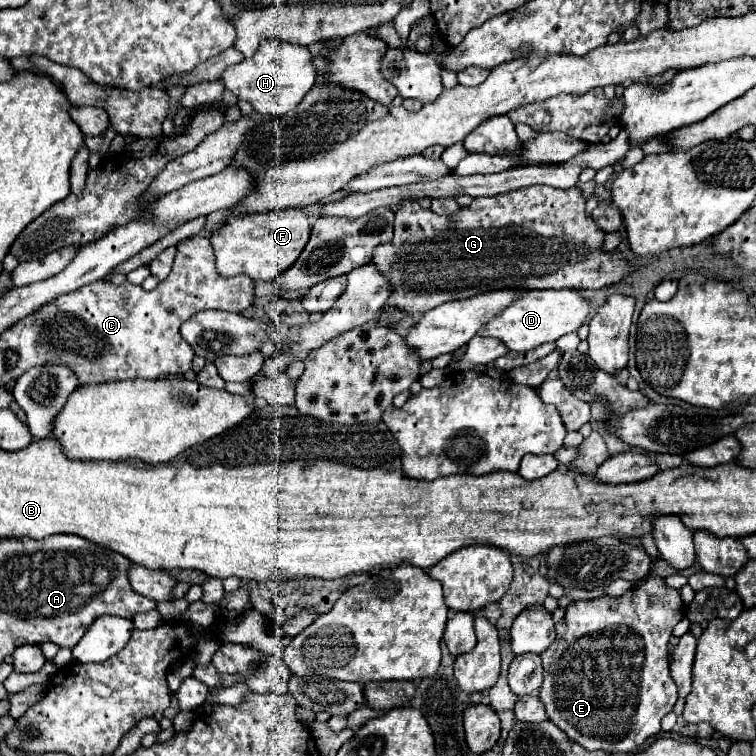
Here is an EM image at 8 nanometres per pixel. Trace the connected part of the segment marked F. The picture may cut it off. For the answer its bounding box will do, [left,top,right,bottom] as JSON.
[210,209,310,281]

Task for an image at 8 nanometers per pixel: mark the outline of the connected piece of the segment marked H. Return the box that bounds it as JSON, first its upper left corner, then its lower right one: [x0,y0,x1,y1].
[222,39,316,117]

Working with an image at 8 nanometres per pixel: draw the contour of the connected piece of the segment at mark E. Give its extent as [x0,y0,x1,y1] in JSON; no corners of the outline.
[540,577,684,753]

